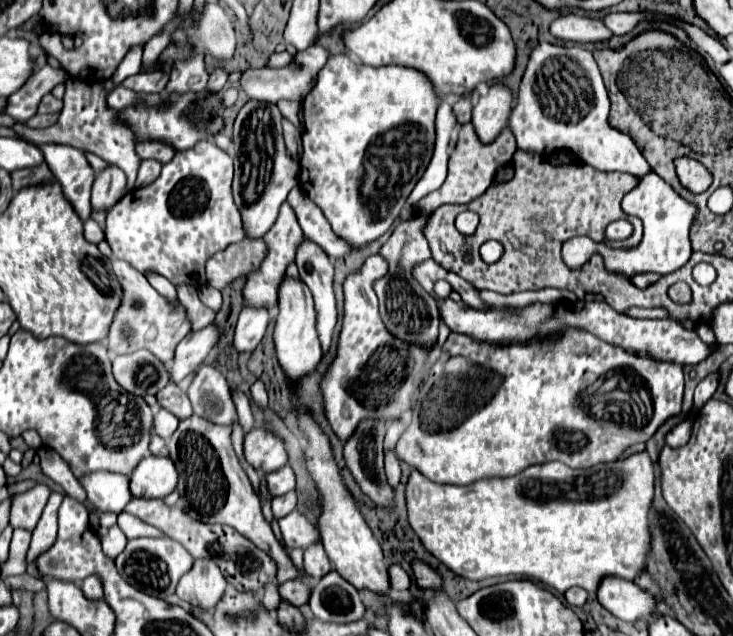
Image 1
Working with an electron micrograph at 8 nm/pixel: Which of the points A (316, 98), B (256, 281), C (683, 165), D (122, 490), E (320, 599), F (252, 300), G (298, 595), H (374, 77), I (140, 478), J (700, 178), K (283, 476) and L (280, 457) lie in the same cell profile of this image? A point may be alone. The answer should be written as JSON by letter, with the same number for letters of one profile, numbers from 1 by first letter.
{"A":1,"B":2,"C":3,"D":4,"E":5,"F":2,"G":6,"H":1,"I":7,"J":3,"K":8,"L":9}

